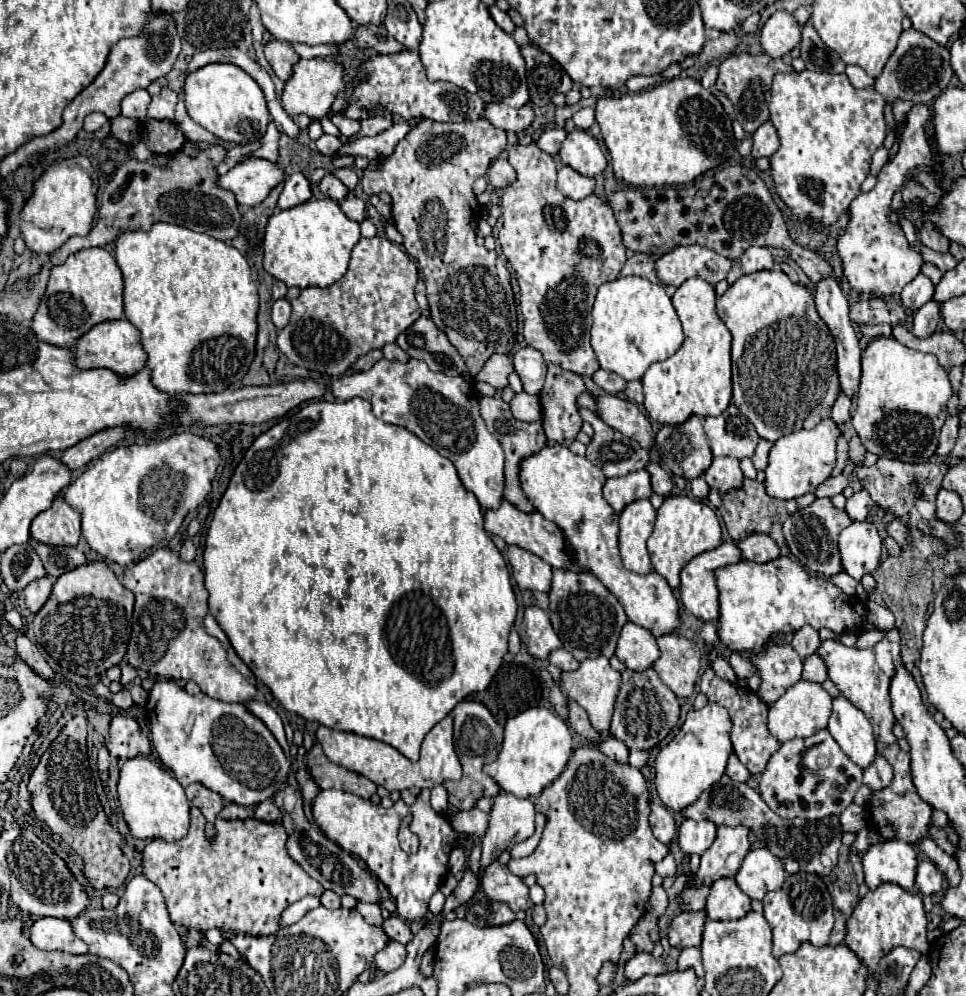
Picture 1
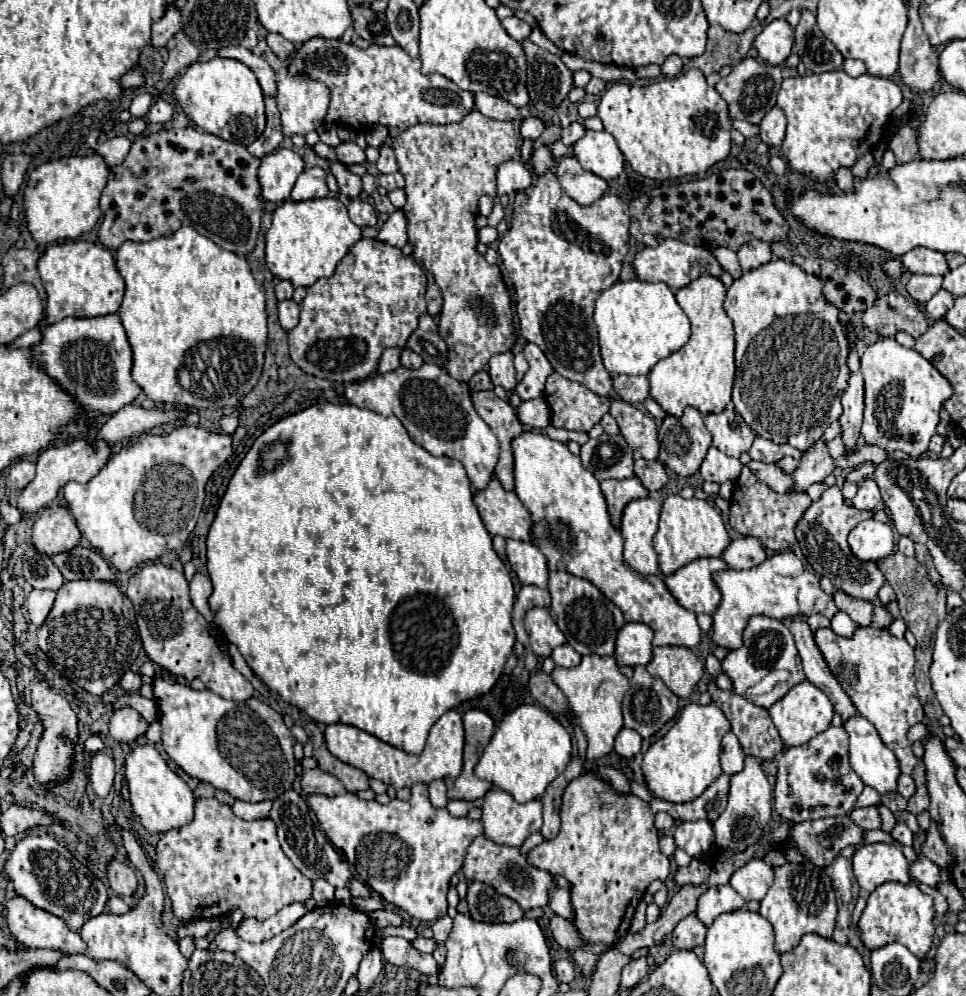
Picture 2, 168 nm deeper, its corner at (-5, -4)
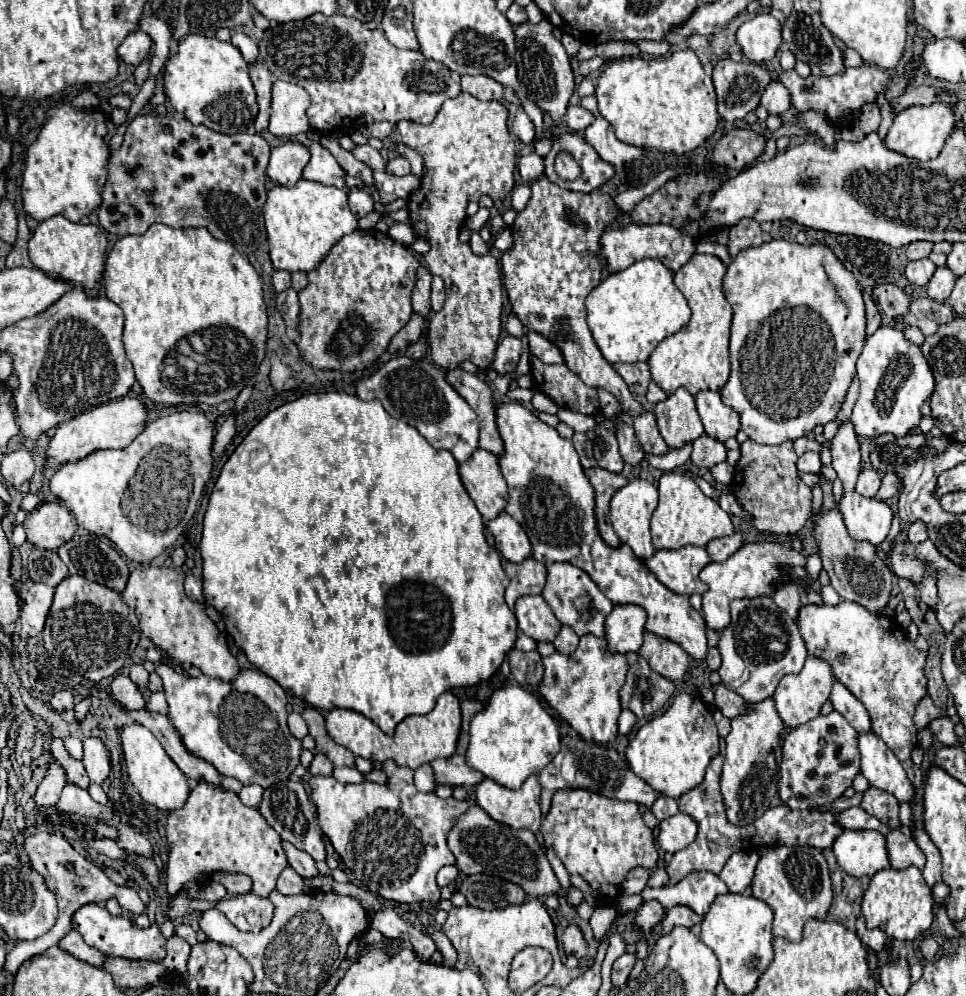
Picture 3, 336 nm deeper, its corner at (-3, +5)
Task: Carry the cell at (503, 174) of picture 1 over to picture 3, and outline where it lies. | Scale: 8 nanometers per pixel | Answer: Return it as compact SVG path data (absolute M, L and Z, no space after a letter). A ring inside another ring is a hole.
M527 154L517 160L517 172L525 182L533 182L543 174L543 158L537 154Z

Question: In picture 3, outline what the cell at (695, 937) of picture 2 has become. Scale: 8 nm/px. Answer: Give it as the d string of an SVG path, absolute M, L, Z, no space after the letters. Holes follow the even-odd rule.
M675 906L667 912L665 920L663 920L663 930L671 932L677 926L685 926L685 928L693 928L695 924L701 922L701 916L697 916L693 910L689 910L687 906Z

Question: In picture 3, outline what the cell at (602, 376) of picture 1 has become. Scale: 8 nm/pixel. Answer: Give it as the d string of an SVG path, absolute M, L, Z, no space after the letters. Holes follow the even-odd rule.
M635 362L635 364L613 364L613 368L621 374L627 388L635 396L643 396L649 386L649 366L647 362Z

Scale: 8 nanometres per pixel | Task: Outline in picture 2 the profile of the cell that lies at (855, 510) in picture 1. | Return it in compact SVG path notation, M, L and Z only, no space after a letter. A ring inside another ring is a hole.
M865 479L859 483L859 491L853 497L853 505L857 509L879 509L883 505L881 501L881 491L873 479Z

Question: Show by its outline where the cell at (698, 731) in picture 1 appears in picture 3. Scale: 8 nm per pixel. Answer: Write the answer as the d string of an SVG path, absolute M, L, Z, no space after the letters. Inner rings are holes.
M679 694L667 712L637 730L625 754L631 770L641 780L663 796L679 798L703 782L711 758L719 754L719 734L709 708L697 696Z

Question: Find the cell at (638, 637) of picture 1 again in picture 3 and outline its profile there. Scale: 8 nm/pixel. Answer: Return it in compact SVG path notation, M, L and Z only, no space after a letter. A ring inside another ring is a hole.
M633 604L615 606L605 622L605 632L607 632L605 638L609 644L609 652L619 652L619 654L639 652L643 644L645 622L647 614L645 610L641 610L641 606Z

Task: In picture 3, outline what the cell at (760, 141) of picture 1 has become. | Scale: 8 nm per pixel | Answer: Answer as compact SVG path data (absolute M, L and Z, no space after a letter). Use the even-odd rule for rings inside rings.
M771 82L761 98L761 106L767 108L769 116L781 116L791 108L789 92L779 82Z

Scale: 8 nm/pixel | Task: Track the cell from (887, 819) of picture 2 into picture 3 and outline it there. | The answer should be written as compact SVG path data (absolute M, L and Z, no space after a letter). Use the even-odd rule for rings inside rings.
M891 828L887 834L887 850L889 850L889 860L893 868L903 870L909 866L917 866L917 868L925 866L925 854L917 846L917 842L905 836L897 828Z

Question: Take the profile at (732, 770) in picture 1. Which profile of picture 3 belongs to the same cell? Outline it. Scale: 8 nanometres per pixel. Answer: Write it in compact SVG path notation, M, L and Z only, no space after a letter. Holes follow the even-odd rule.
M715 710L713 716L715 716L715 724L717 724L717 730L719 730L719 736L721 736L721 738L727 738L727 734L729 734L729 730L731 730L731 720L725 718L719 710Z

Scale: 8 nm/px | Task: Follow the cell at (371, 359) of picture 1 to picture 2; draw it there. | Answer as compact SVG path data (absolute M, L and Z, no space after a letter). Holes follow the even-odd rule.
M391 347L387 351L383 351L383 357L379 361L379 373L387 373L387 371L393 371L401 365L401 353L403 353L403 347Z

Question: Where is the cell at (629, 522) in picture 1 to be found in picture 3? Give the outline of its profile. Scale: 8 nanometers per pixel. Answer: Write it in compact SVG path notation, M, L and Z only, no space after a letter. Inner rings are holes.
M631 480L627 486L617 490L615 496L611 498L613 528L619 540L629 544L635 556L641 560L649 560L655 554L655 548L651 544L651 534L649 534L649 520L655 508L657 508L657 488L647 480Z

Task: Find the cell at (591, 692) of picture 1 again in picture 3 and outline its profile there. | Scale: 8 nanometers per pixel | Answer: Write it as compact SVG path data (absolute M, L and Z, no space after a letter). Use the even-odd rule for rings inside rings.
M587 634L581 638L577 650L569 656L551 654L543 658L545 678L539 686L541 696L551 708L563 716L575 732L597 732L601 734L601 744L613 742L617 738L617 718L621 714L619 690L625 684L627 660L623 654L611 654L607 650L605 638L595 638Z

